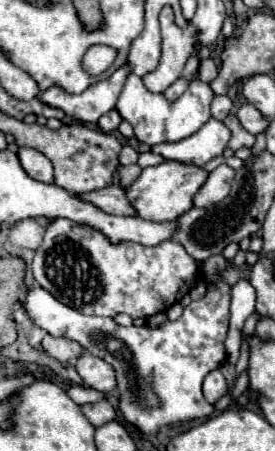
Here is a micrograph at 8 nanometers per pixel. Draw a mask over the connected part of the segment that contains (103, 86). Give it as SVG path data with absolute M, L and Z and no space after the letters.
M125 63L111 77L91 85L89 89L85 89L79 95L67 93L61 87L53 85L39 95L39 101L49 107L57 107L57 109L65 111L69 117L73 117L77 121L95 123L101 115L115 109L117 97L125 85L125 79L129 73L131 73L131 67Z

